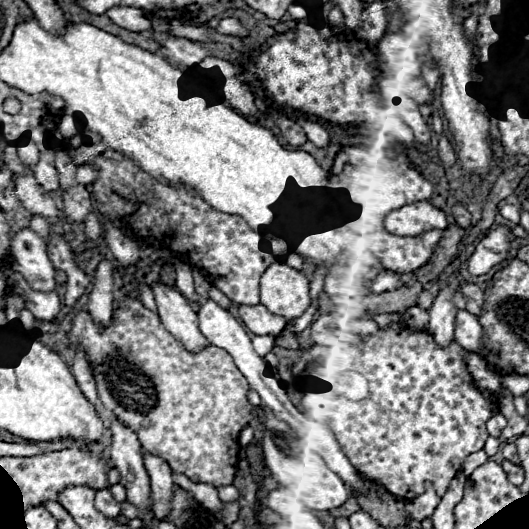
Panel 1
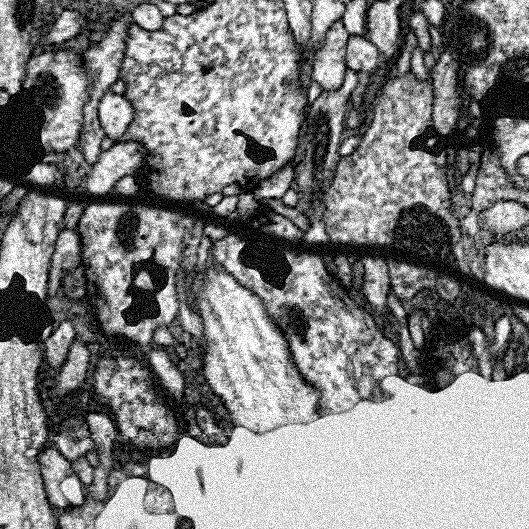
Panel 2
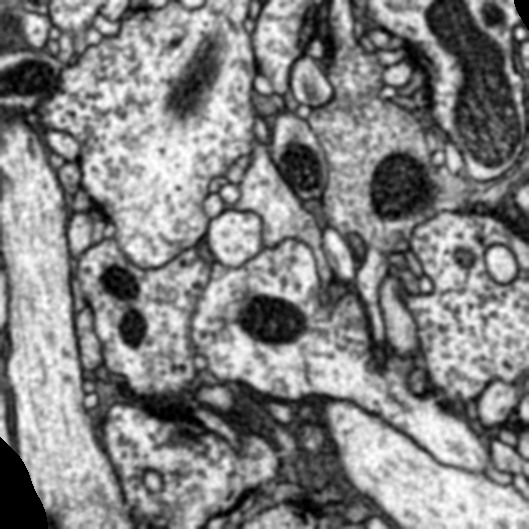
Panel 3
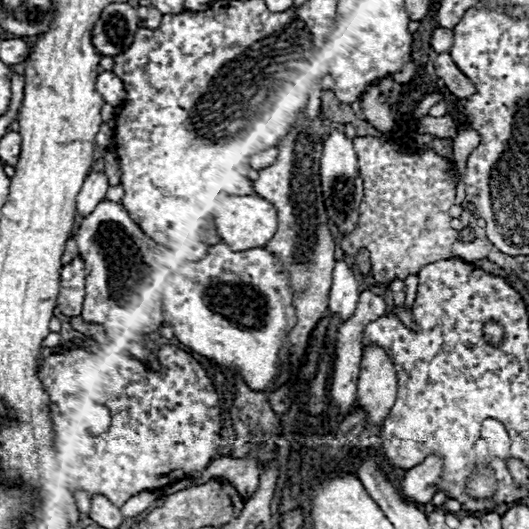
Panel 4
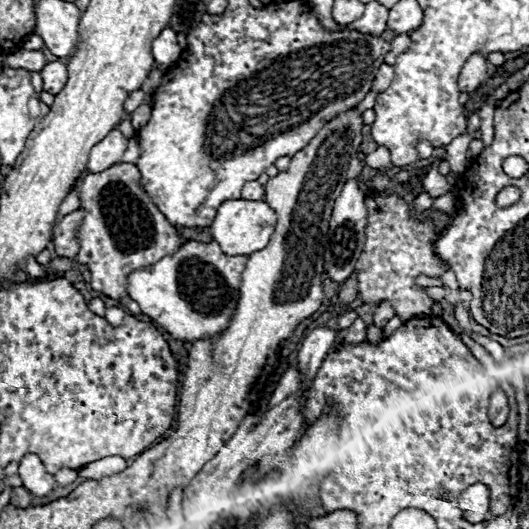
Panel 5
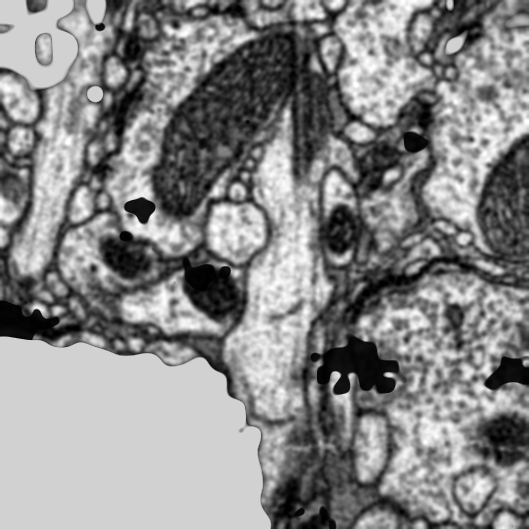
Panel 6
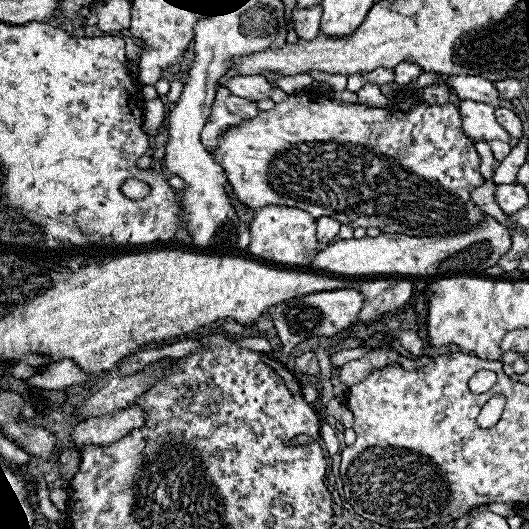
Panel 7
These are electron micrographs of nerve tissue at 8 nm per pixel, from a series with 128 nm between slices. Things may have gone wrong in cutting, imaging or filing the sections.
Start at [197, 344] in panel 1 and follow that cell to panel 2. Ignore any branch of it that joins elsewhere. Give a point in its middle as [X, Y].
[377, 283]

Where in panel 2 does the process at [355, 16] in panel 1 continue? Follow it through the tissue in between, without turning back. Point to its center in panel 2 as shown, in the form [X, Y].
[84, 469]

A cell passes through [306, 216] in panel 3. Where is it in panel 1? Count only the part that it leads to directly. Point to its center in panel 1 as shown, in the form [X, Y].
[255, 318]

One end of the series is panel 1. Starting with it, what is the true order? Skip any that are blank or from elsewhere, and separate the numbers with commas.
1, 2, 3, 4, 5, 6, 7

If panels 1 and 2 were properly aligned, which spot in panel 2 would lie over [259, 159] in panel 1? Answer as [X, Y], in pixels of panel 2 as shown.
[224, 347]

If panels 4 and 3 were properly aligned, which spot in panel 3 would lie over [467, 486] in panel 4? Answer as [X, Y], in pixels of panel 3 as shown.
[528, 414]

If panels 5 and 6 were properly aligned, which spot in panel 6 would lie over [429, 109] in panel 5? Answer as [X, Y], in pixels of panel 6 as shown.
[385, 64]

